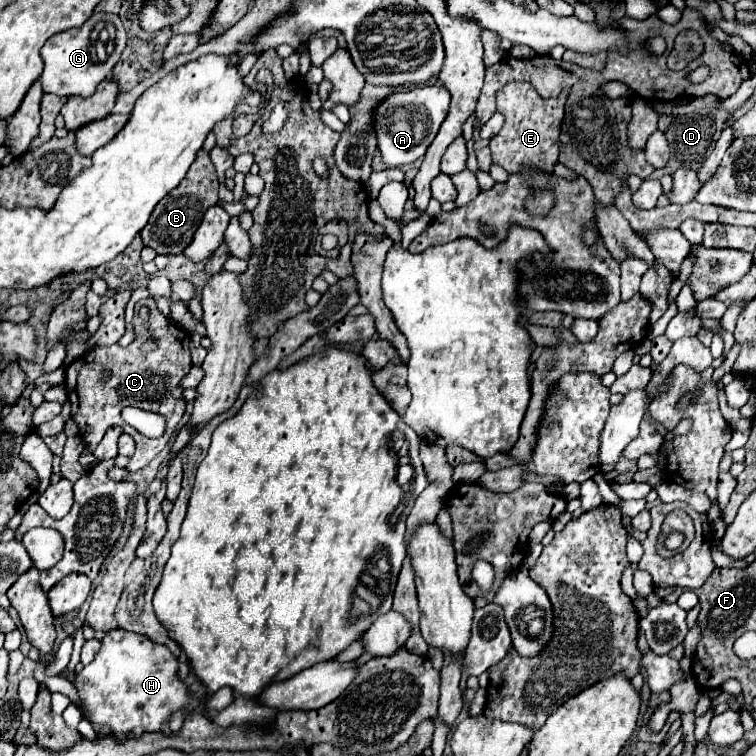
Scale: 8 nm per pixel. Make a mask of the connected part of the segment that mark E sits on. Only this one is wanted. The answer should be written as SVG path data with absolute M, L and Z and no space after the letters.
M511 82L497 92L497 110L505 116L505 124L489 142L493 164L503 166L507 172L519 172L521 164L551 172L559 154L559 130L565 114L565 98L543 100L533 86Z

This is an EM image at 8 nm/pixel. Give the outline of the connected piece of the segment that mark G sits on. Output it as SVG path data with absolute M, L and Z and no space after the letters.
M93 12L93 16L75 30L65 30L51 36L41 48L45 70L41 74L41 84L45 92L59 96L91 96L95 94L101 80L105 80L127 42L127 30L117 14Z

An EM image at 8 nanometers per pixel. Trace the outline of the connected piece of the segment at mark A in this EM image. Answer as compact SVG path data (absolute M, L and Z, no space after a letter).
M423 86L407 92L393 90L383 102L379 102L379 106L373 110L373 130L381 158L389 168L411 164L427 152L441 122L445 120L449 100L449 92L443 86Z

